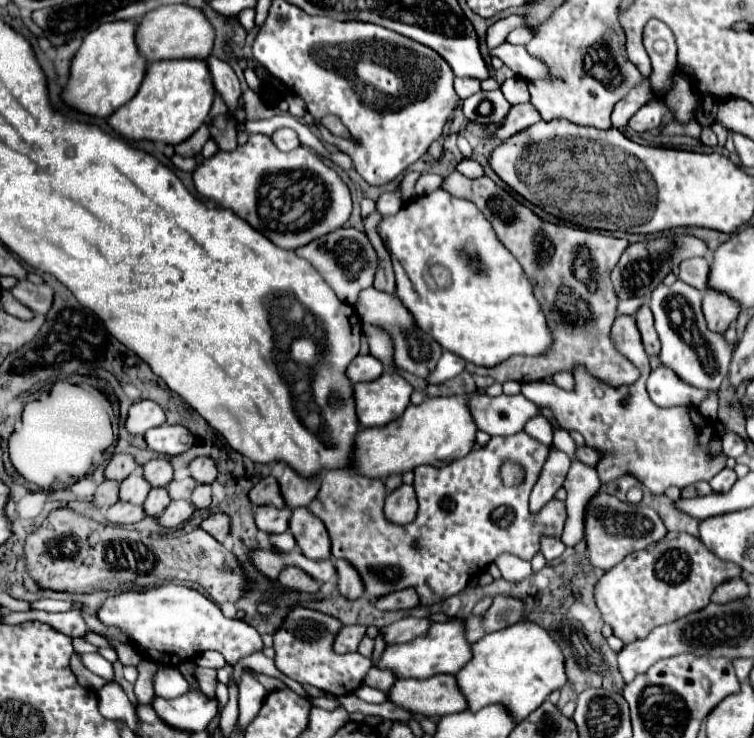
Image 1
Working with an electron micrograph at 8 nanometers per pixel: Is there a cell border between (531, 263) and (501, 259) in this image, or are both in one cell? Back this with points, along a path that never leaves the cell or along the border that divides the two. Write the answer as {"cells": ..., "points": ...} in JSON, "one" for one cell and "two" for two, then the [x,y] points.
{"cells":"two","points":[[479,210],[493,225],[499,240],[515,256],[521,268],[523,268],[523,272],[525,272],[533,285],[535,298],[539,301],[545,316]]}

